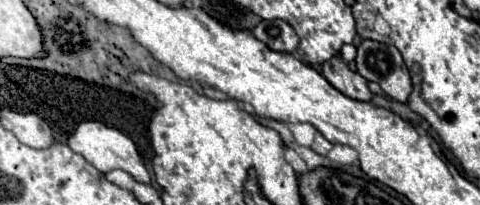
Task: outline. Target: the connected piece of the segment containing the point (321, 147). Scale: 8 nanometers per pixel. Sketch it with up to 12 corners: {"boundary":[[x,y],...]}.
{"boundary":[[321,133],[311,145],[315,153],[327,155],[333,147]]}

